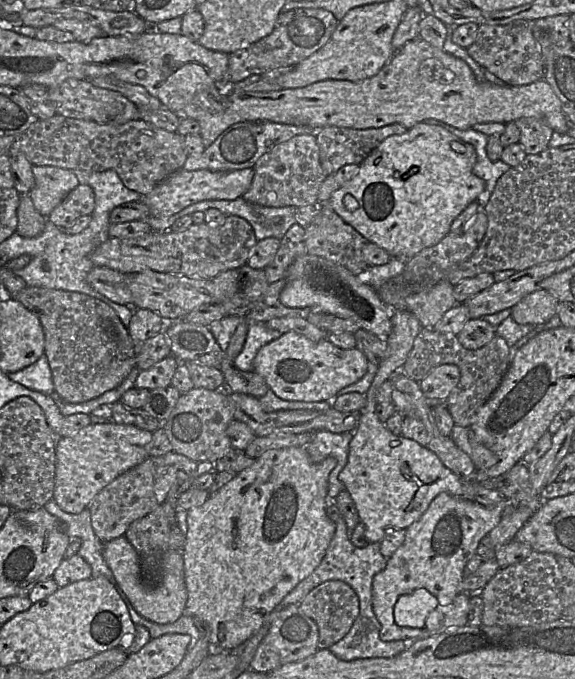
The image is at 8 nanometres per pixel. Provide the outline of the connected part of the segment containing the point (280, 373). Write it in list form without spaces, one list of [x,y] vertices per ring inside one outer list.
[[[287,332],[260,348],[253,361],[253,370],[264,378],[268,387],[281,399],[303,402],[332,401],[338,393],[364,377],[368,370],[367,357],[356,347],[341,349],[327,338],[312,341],[296,332]]]

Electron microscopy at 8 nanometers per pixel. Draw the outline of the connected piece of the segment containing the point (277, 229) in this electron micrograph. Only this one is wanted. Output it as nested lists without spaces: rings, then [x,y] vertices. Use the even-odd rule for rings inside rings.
[[[242,197],[235,200],[205,200],[190,205],[179,212],[179,219],[185,215],[208,209],[219,209],[226,216],[239,216],[253,227],[258,241],[269,237],[281,240],[288,229],[294,225],[298,207],[266,207],[249,203]]]

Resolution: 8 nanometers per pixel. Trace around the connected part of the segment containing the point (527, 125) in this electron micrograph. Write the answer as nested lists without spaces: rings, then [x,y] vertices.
[[[523,117],[514,121],[520,130],[519,144],[527,155],[535,155],[548,148],[553,129],[536,117]]]

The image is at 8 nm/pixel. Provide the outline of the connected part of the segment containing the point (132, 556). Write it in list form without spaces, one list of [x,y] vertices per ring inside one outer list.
[[[124,535],[104,542],[103,558],[111,569],[116,583],[141,616],[157,624],[169,624],[184,614],[187,591],[184,581],[183,550],[167,550],[163,554],[161,578],[154,586],[143,580],[139,556]]]

